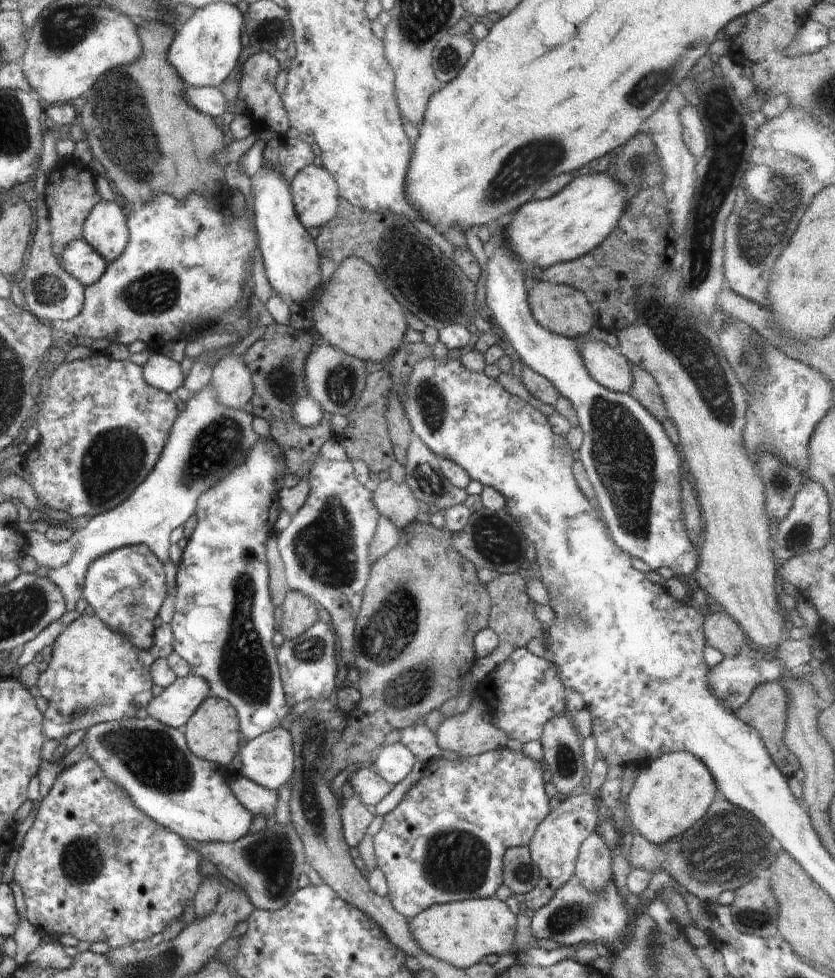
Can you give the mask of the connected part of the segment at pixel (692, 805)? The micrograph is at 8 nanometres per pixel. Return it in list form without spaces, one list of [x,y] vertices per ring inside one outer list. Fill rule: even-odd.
[[[689,752],[664,754],[656,760],[652,760],[646,768],[640,768],[627,800],[626,812],[629,829],[638,832],[652,844],[664,844],[668,840],[682,835],[694,824],[698,824],[704,814],[708,812],[710,805],[718,794],[719,790],[714,777],[710,774],[708,768],[704,766],[702,760],[698,760],[696,756],[692,756]]]

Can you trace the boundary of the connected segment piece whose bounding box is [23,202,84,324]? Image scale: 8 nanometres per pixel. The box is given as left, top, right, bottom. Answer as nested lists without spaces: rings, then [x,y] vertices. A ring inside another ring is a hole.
[[[36,202],[36,234],[35,240],[32,241],[31,255],[28,257],[28,264],[25,264],[24,270],[24,296],[26,306],[34,316],[40,320],[45,320],[49,324],[57,320],[72,320],[83,312],[84,307],[84,285],[81,281],[76,280],[75,276],[63,267],[63,263],[59,256],[52,252],[50,239],[50,222],[48,218],[48,209],[44,202]]]

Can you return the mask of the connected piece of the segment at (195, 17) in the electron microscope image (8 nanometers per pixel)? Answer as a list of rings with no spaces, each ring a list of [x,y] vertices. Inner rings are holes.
[[[227,2],[208,4],[198,8],[181,29],[174,29],[173,40],[168,50],[168,60],[176,72],[184,78],[190,87],[216,87],[238,67],[238,58],[242,52],[242,36],[245,18],[236,5]]]

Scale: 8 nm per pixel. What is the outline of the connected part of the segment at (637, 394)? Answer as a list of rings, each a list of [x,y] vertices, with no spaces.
[[[632,367],[634,382],[629,394],[632,395],[662,425],[669,418],[658,383],[645,370]]]

